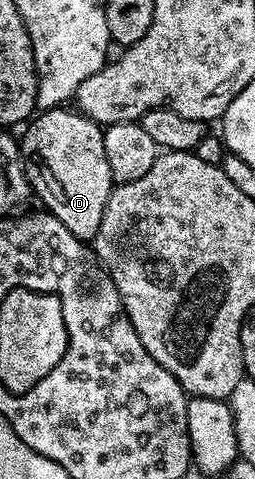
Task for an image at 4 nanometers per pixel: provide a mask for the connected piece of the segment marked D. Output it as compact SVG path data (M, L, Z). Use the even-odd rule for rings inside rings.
M69 107L38 112L24 129L25 134L19 137L21 165L30 190L71 235L86 243L92 242L99 223L103 223L107 199L115 188L107 151L103 151L105 129Z

